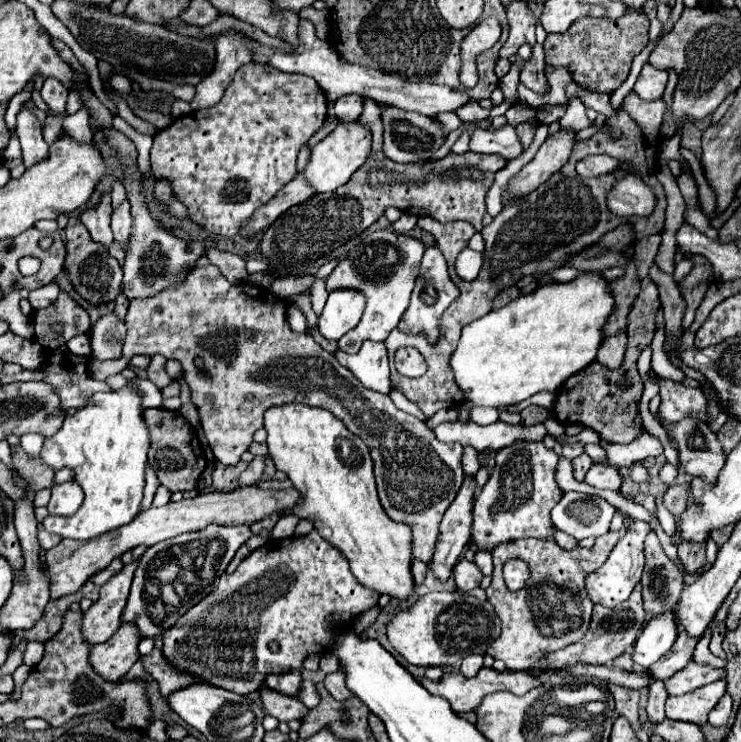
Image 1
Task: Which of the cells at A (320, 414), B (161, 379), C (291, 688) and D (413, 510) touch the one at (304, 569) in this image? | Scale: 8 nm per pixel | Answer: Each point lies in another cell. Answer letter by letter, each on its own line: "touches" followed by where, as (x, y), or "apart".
A: touches (348, 562)
B: apart
C: touches (279, 671)
D: apart

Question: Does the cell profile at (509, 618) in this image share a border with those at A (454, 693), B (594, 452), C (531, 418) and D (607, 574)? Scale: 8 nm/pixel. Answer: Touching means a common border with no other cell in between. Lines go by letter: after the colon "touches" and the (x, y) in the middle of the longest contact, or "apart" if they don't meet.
A: touches (517, 671)
B: apart
C: apart
D: touches (601, 564)

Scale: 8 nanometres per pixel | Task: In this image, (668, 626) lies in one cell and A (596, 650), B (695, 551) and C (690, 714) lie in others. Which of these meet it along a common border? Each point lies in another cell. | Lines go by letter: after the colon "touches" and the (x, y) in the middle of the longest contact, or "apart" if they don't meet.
A: touches (637, 638)
B: apart
C: apart

